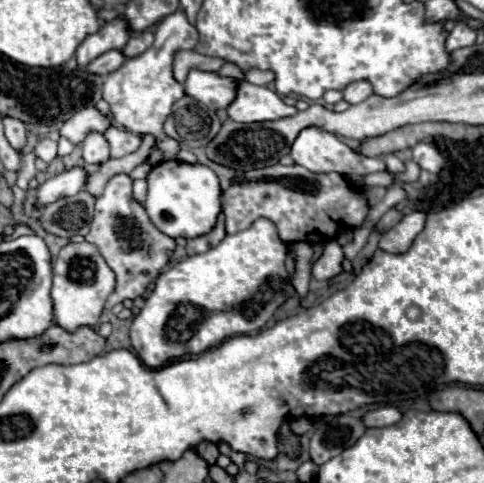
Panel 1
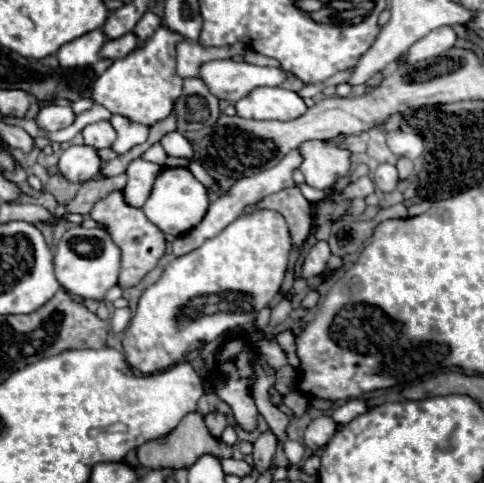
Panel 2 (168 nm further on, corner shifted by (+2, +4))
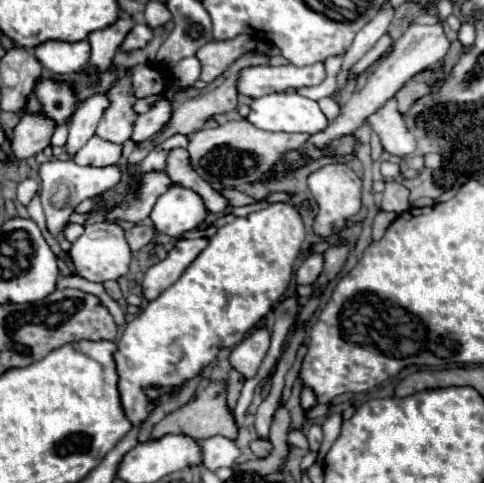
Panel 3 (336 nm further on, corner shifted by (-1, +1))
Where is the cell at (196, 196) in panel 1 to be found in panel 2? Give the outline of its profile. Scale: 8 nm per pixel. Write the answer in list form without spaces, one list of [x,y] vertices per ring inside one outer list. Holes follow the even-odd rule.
[[[162,168],[156,176],[152,194],[142,206],[142,210],[148,216],[148,220],[156,224],[164,234],[180,236],[192,230],[196,224],[200,224],[204,212],[208,212],[208,204],[208,188],[202,182],[198,182],[188,168]]]

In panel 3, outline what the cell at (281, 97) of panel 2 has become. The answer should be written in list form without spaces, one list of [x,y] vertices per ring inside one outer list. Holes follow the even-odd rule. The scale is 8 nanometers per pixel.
[[[297,91],[273,93],[253,99],[247,121],[265,131],[307,135],[315,135],[327,127],[327,117],[319,109],[317,101],[307,99]]]

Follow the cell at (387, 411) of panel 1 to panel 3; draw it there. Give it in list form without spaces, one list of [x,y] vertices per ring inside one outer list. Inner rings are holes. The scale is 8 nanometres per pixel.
[[[330,413],[325,423],[323,424],[323,433],[326,435],[324,438],[320,450],[318,451],[319,461],[317,463],[322,463],[328,453],[328,450],[331,446],[332,441],[335,441],[338,437],[338,433],[340,434],[341,425],[342,425],[342,417],[341,414],[338,413]]]

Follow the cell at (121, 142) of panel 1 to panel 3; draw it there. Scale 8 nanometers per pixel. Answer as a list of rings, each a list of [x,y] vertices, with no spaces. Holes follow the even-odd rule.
[[[161,99],[145,115],[137,117],[135,131],[133,131],[131,139],[135,143],[151,139],[155,133],[159,133],[167,125],[169,119],[171,119],[171,101],[169,99]]]

